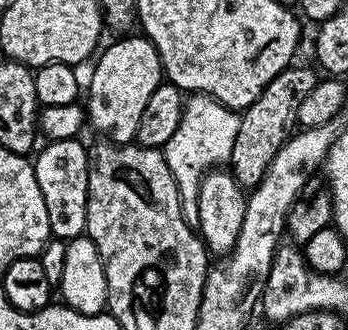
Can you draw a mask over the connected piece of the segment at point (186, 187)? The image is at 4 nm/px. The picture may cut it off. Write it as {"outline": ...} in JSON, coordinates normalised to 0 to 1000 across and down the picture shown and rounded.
{"outline":[[[552,285],[537,294],[523,345],[523,370],[511,370],[511,394],[471,433],[468,464],[477,503],[489,503],[489,527],[500,527],[500,552],[511,564],[517,621],[529,639],[534,676],[560,682],[569,661],[569,576],[592,524],[624,503],[644,503],[664,488],[672,418],[684,406],[687,348],[603,291]]]}

